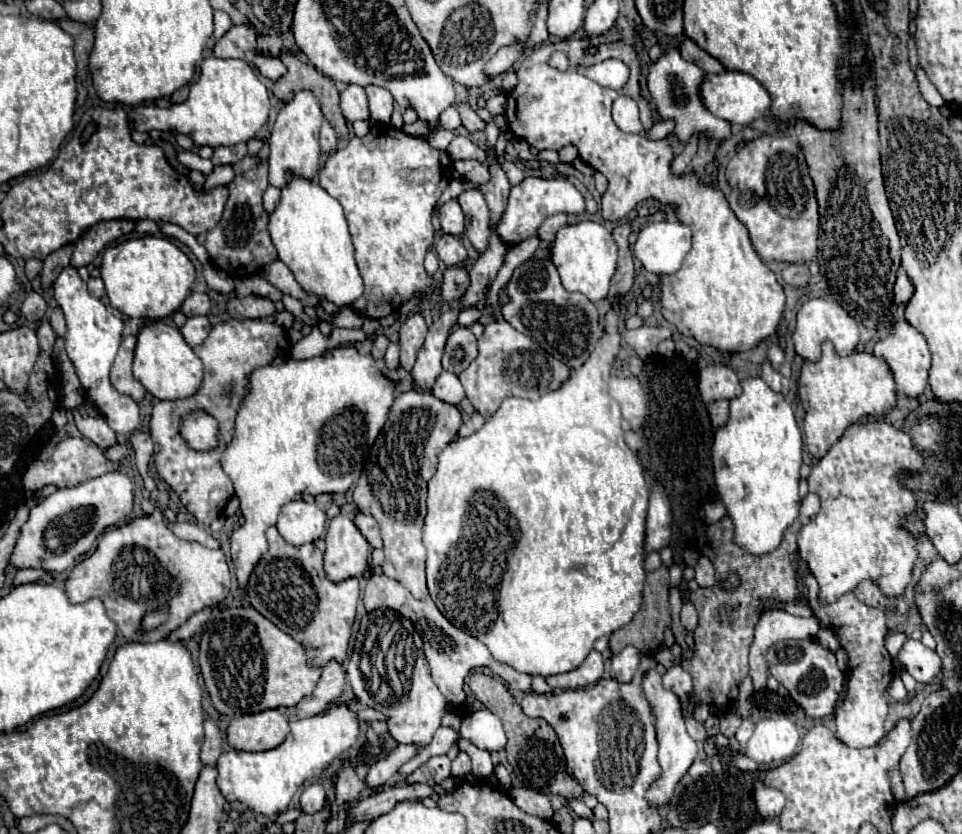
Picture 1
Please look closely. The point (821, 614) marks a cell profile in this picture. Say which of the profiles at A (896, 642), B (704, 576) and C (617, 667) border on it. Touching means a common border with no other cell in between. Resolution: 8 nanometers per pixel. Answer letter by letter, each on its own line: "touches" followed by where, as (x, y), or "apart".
A: touches (885, 647)
B: apart
C: apart

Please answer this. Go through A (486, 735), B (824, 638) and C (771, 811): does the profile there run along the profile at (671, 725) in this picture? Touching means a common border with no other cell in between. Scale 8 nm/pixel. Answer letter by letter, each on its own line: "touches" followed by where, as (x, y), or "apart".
A: apart
B: apart
C: apart

